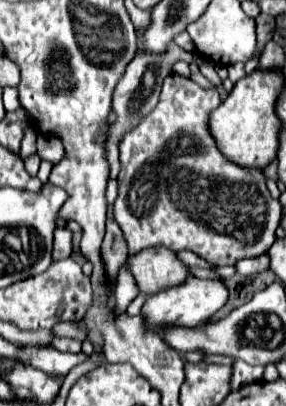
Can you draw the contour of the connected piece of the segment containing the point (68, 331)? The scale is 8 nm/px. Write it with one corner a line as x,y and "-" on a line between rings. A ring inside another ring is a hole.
59,323
53,327
53,335
55,337
71,337
71,339
79,339
79,341
85,341
87,337
87,327
79,323

